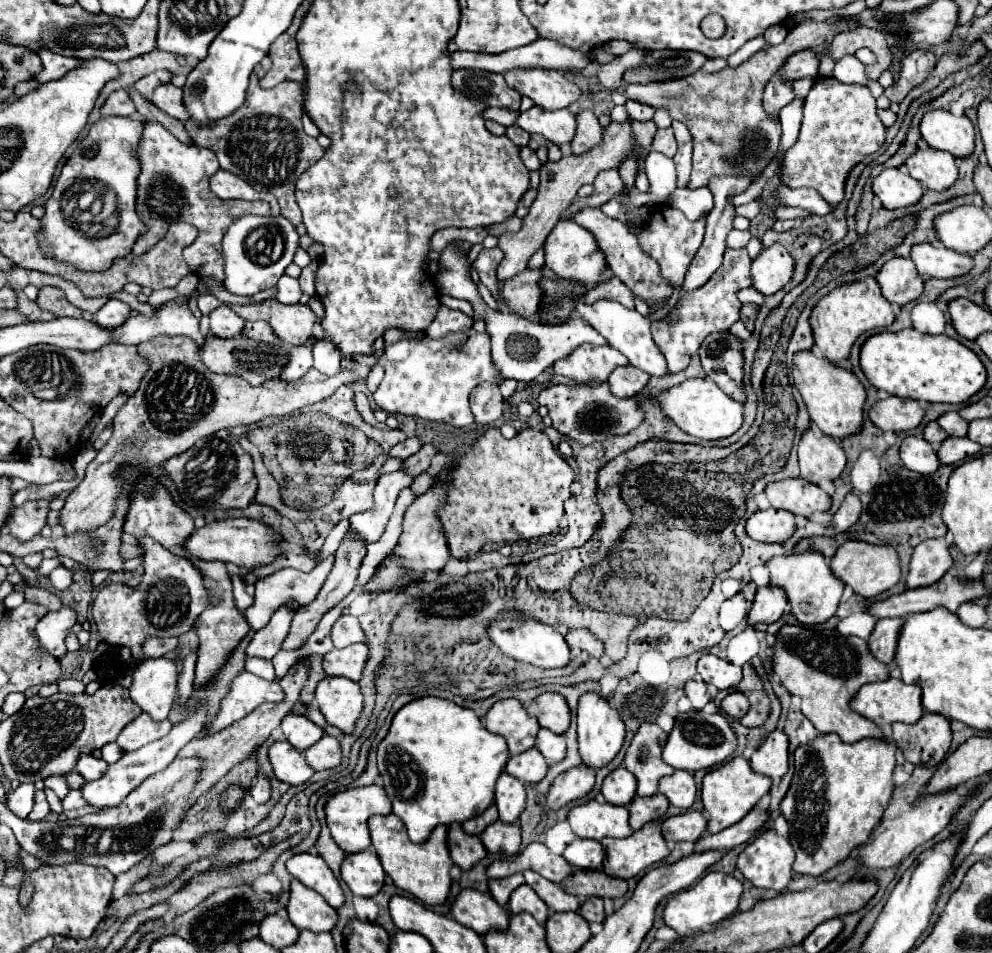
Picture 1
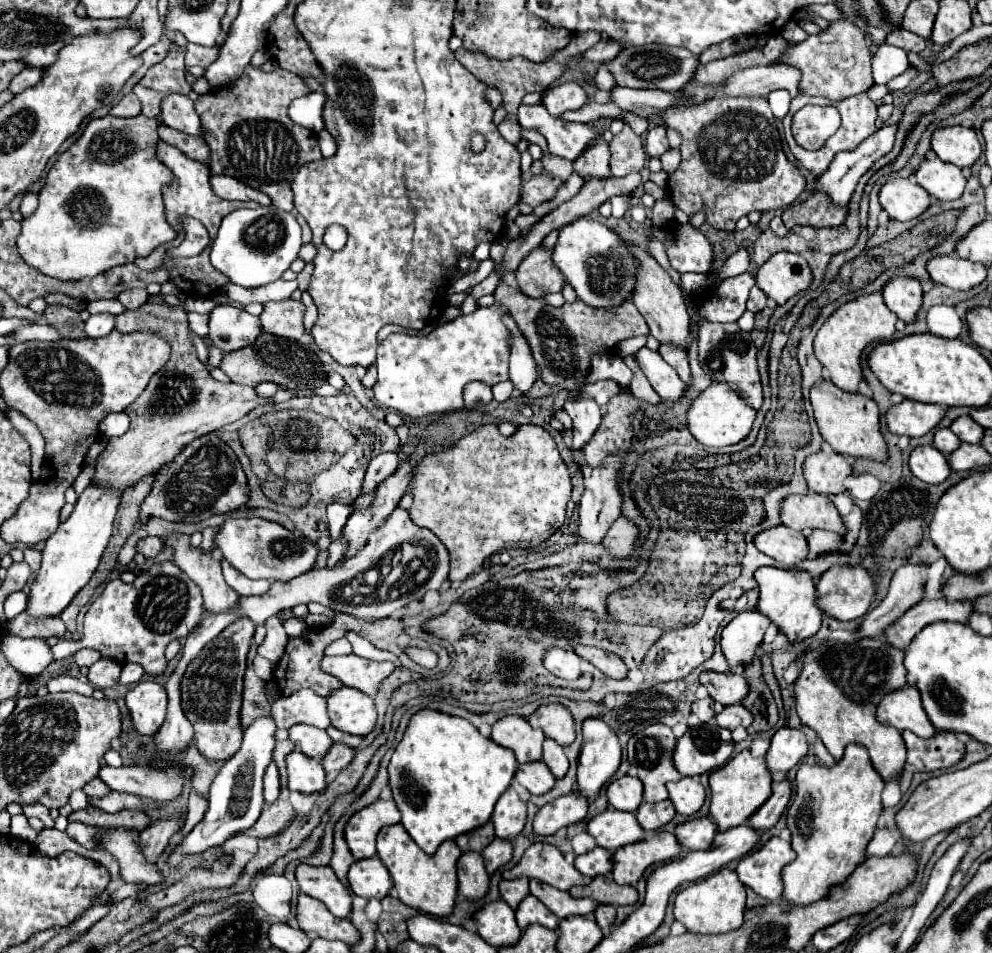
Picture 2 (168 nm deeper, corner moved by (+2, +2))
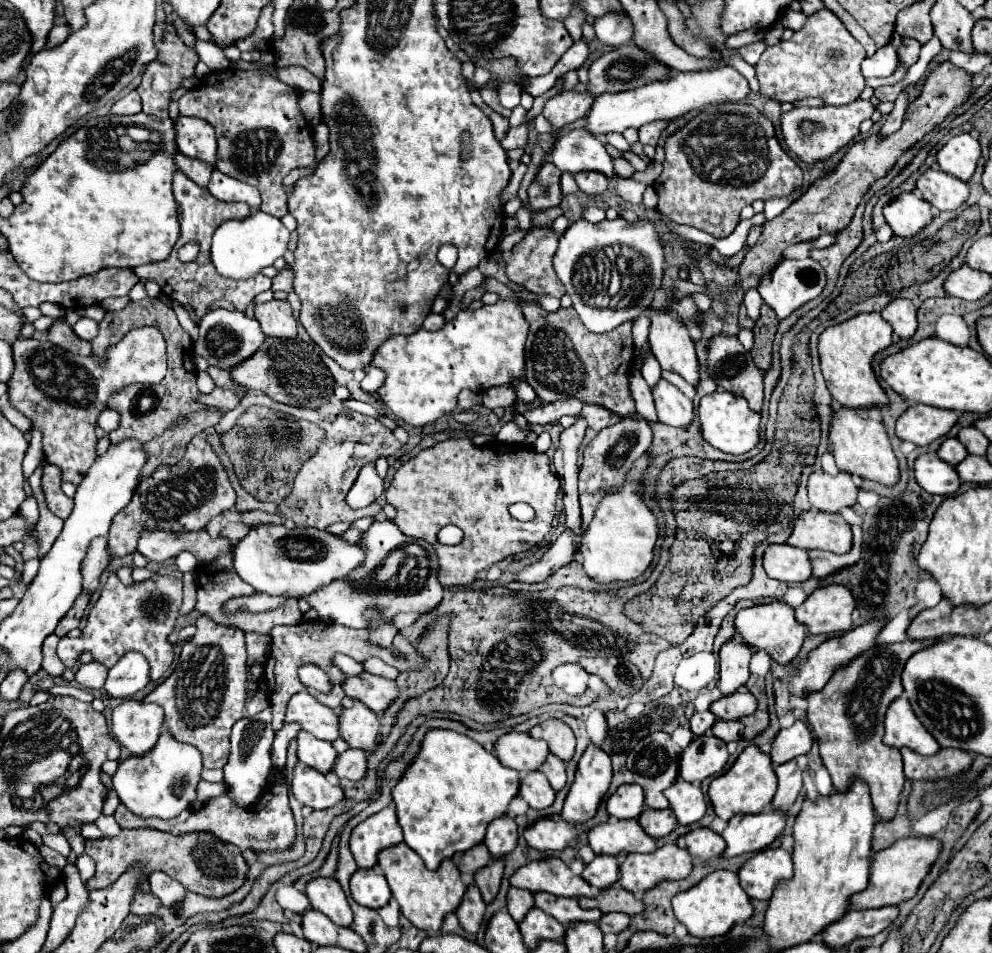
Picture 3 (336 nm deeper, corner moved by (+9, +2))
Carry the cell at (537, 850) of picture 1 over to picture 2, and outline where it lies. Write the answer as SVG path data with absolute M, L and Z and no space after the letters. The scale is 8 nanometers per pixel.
M532 843L522 859L508 871L502 871L504 879L516 877L532 877L542 883L548 883L556 889L568 891L572 885L584 885L586 879L574 865L566 863L564 855L548 843Z

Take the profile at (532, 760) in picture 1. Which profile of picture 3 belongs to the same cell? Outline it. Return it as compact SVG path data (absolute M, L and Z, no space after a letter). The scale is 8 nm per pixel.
M533 771L523 777L523 787L519 795L529 803L531 809L537 809L537 811L551 807L555 801L555 791L547 783L547 777L541 771Z

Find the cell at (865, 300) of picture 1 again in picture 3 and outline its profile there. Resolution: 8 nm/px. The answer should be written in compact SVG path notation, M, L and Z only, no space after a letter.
M861 313L841 325L829 327L819 337L819 355L821 355L821 371L827 381L827 389L833 399L841 407L853 409L873 409L887 407L889 397L879 385L873 373L873 357L887 349L893 343L891 325L879 313Z

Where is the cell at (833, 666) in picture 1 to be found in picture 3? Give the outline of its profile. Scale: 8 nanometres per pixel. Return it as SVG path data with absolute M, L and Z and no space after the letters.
M905 639L901 643L881 647L881 651L867 649L847 667L835 671L823 691L817 695L807 695L809 723L817 737L821 759L833 779L835 791L845 793L853 779L865 781L873 799L873 809L881 821L891 821L895 817L899 795L905 785L901 753L883 743L883 719L887 707L903 695L901 671L907 659L935 641L937 639Z

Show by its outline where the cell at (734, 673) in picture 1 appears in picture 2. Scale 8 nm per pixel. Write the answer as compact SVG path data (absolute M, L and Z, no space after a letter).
M702 671L700 683L708 689L710 697L722 705L740 703L748 693L748 683L742 675L736 673L718 673L718 671Z

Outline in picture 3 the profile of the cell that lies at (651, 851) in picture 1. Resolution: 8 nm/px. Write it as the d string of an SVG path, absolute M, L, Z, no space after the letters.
M665 845L655 853L631 853L621 863L619 885L635 895L641 895L661 881L685 879L691 873L693 859L677 845Z

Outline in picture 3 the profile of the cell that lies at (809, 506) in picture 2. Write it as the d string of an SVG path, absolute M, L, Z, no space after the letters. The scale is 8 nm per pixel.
M807 511L795 521L789 545L805 551L821 549L843 555L851 549L851 527L841 515L827 515L823 511Z

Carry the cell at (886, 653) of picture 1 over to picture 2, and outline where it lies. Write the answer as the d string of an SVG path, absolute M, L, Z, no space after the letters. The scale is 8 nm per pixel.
M946 599L936 601L920 601L910 607L904 615L900 615L892 625L884 629L884 639L894 647L904 651L910 645L910 639L926 625L934 621L968 621L968 613L972 611L972 603L952 603Z

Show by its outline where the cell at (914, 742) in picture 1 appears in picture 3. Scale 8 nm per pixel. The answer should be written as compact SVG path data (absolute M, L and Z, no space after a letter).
M903 749L903 763L905 763L905 777L911 781L939 781L955 777L967 771L973 763L973 755L967 751L951 751L941 749L933 757L915 755L913 751Z

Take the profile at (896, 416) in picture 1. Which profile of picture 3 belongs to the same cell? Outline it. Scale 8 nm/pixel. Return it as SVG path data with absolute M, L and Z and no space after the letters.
M913 405L897 419L897 437L915 445L929 445L947 435L959 421L959 411L943 411L927 405Z

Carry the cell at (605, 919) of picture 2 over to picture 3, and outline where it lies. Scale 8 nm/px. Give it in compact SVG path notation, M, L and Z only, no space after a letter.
M611 913L611 915L603 915L603 919L599 921L599 927L603 933L621 933L631 925L631 917L623 915L623 913Z

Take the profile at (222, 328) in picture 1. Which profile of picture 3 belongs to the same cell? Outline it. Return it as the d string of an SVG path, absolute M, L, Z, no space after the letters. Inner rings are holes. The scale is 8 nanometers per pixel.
M211 309L211 311L207 311L207 315L205 315L205 317L201 319L201 323L199 323L199 339L195 341L193 351L195 351L195 355L201 355L203 359L207 359L209 365L231 371L233 367L237 367L239 363L243 363L245 359L249 359L251 355L255 355L255 351L261 347L263 341L265 341L265 333L261 331L257 319L249 319L245 313L239 313L239 311ZM223 331L231 331L231 333L235 333L237 339L241 339L239 349L235 349L233 353L223 353L223 355L217 353L217 347L225 341L225 339L223 339Z

